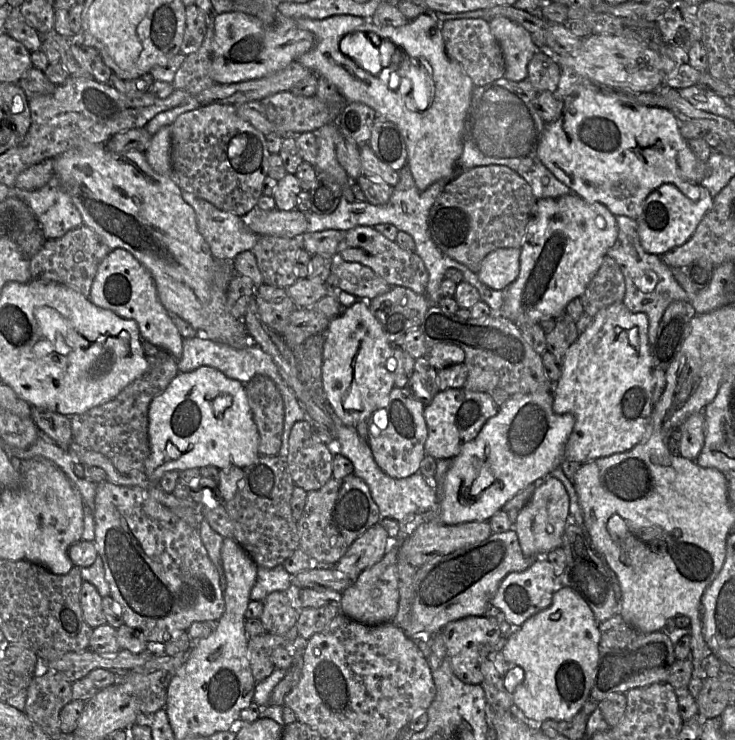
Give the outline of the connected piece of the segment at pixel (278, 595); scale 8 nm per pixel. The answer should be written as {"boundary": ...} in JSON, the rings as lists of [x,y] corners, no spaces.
{"boundary":[[[272,592],[262,602],[260,619],[267,633],[283,635],[296,626],[299,611],[291,606],[286,592]]]}

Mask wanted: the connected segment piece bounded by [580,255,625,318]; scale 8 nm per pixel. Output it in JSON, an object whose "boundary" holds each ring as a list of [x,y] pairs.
{"boundary":[[[605,255],[603,261],[580,297],[585,313],[592,318],[602,309],[623,302],[625,280],[617,262]]]}

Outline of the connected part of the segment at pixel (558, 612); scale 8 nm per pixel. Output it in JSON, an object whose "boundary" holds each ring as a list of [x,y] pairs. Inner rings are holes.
{"boundary":[[[558,586],[551,605],[526,620],[507,638],[502,652],[511,654],[511,665],[524,672],[522,683],[511,694],[513,705],[534,721],[570,720],[581,710],[596,677],[600,660],[600,631],[594,613],[573,589]]]}

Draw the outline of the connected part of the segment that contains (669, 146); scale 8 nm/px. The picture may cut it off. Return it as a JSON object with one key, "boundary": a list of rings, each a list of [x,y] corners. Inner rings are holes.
{"boundary":[[[561,70],[555,95],[562,100],[563,111],[559,119],[546,124],[537,147],[538,158],[556,178],[584,200],[601,203],[615,216],[634,220],[640,217],[648,195],[661,185],[680,181],[701,184],[708,174],[706,163],[695,156],[670,110],[640,105],[623,94],[606,94],[599,88],[586,78]]]}

